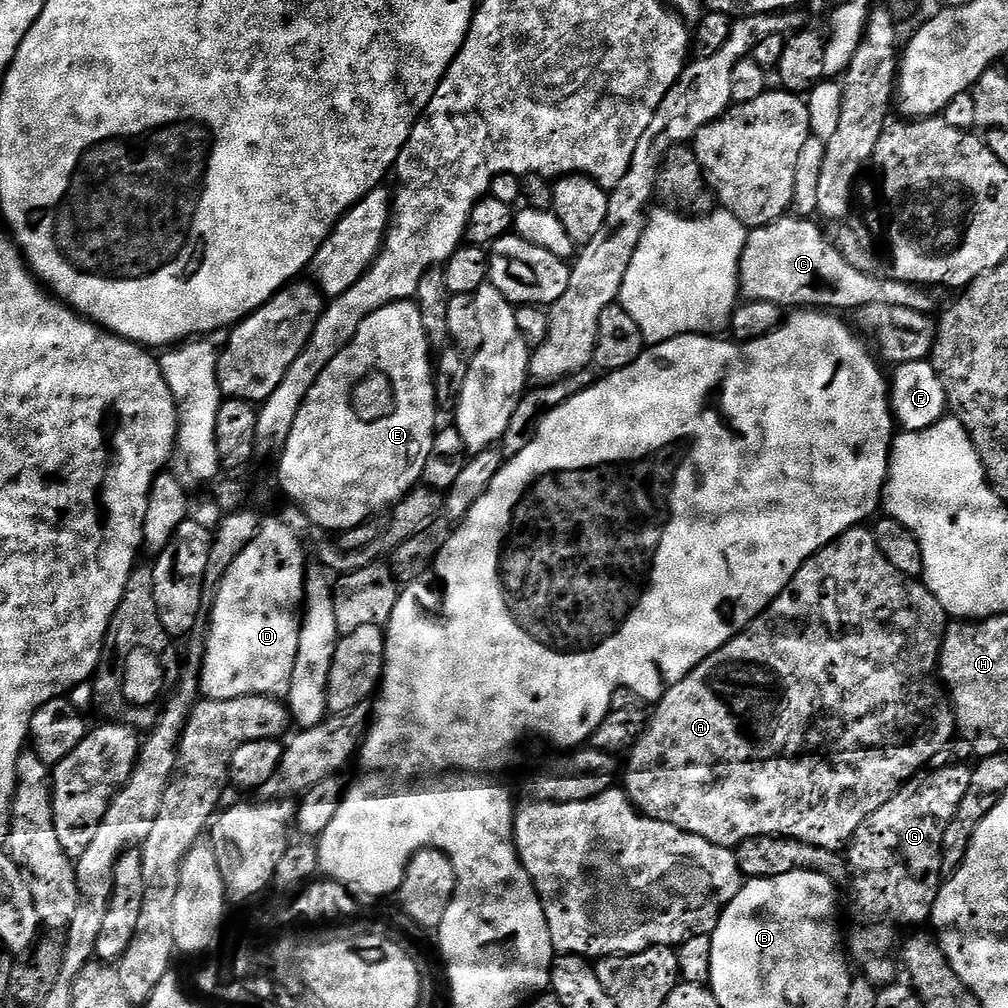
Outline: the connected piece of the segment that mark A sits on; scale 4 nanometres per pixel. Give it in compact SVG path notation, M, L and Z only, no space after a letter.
M871 527L846 530L833 544L827 544L809 558L782 594L775 596L748 627L740 629L726 646L706 657L693 672L682 678L682 682L665 688L664 697L655 701L648 728L627 753L628 769L622 772L623 791L628 793L628 799L641 816L661 820L723 848L735 849L736 845L759 836L785 836L822 846L831 852L847 849L858 826L862 826L878 806L886 806L913 776L927 769L934 754L948 747L957 735L952 701L938 675L940 647L944 645L944 631L949 623L950 617L942 602L934 598L923 582L894 570L894 566L886 562L886 554L878 550L876 534Z

